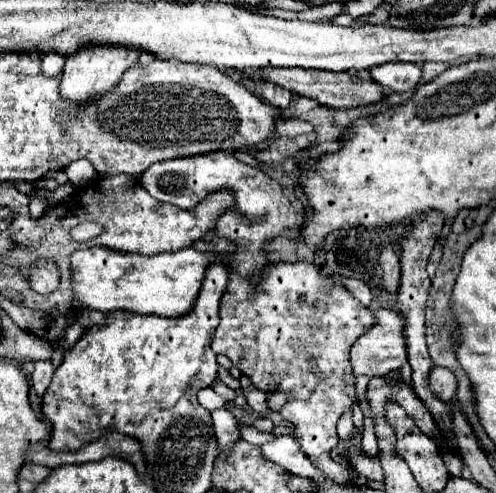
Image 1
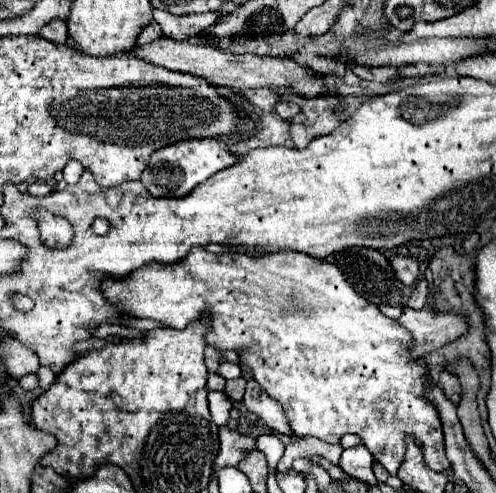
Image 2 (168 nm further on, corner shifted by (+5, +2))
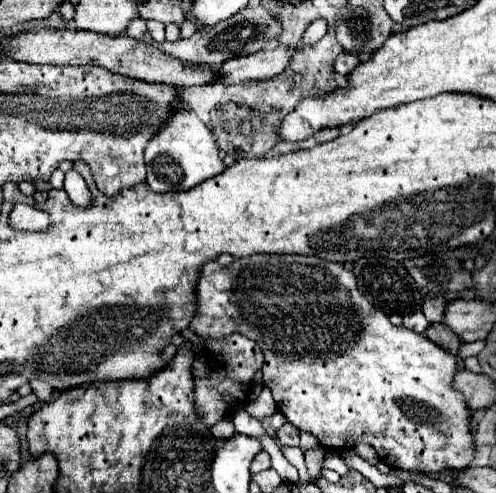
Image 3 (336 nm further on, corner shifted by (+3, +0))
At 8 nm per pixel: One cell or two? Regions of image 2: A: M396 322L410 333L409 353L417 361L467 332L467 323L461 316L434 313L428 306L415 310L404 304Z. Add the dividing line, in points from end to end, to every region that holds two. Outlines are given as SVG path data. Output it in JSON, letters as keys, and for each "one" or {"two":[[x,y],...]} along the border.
{"A":"one"}

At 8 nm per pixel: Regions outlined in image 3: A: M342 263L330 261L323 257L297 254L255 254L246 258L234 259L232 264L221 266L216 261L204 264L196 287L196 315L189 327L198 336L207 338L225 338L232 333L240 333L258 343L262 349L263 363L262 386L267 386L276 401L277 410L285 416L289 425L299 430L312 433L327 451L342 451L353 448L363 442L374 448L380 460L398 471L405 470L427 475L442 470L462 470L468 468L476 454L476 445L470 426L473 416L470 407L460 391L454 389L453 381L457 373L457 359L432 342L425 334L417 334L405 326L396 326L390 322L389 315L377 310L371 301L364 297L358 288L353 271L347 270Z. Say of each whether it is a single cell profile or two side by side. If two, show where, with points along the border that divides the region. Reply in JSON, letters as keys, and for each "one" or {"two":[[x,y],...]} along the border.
{"A":"one"}

